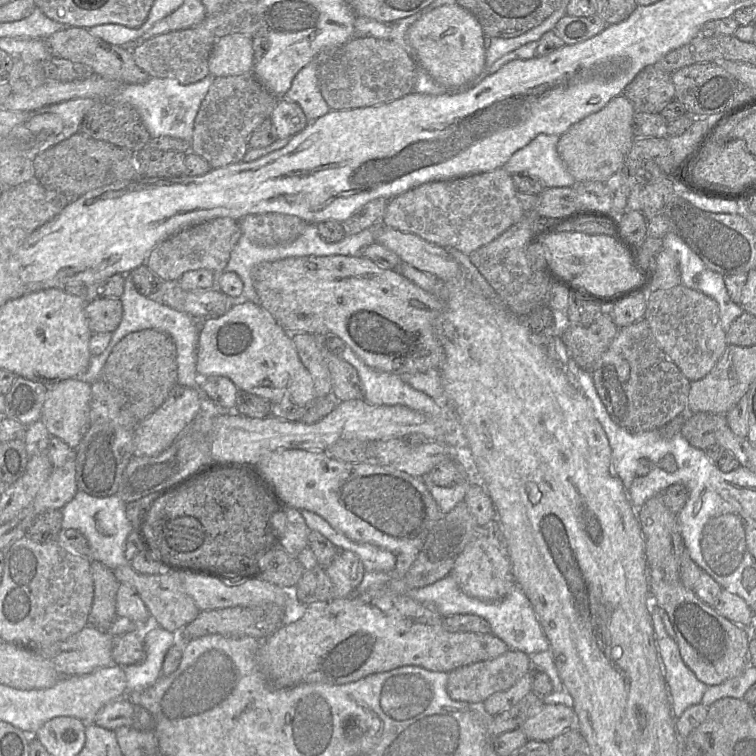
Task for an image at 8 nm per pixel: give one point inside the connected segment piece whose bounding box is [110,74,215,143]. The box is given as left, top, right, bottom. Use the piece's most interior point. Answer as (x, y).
(168, 108)

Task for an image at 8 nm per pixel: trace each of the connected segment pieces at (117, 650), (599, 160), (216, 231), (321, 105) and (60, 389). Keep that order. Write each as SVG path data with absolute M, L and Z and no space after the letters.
M144 625L135 632L112 635L112 656L122 667L141 663L146 656L144 637L150 625Z
M621 94L611 99L600 111L572 125L557 143L557 152L576 182L605 182L621 171L627 153L633 143L632 121L634 107Z
M216 218L184 229L158 244L150 252L145 266L162 282L179 281L185 273L197 270L209 270L218 275L224 272L241 235L238 222Z
M319 56L295 76L290 89L282 98L298 104L309 122L315 121L332 111L320 92L318 67Z
M68 379L48 388L41 420L50 437L58 438L75 450L89 426L91 386L78 379Z

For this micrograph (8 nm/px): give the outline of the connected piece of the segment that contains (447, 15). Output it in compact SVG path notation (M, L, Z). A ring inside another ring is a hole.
M458 4L432 10L408 30L408 43L415 49L420 65L436 82L455 91L469 87L485 69L485 39L476 17Z

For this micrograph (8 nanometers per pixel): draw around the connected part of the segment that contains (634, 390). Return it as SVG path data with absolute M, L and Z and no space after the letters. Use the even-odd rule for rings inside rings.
M644 319L619 328L590 374L611 419L629 431L660 429L675 417L689 413L687 400L691 381L659 347Z

